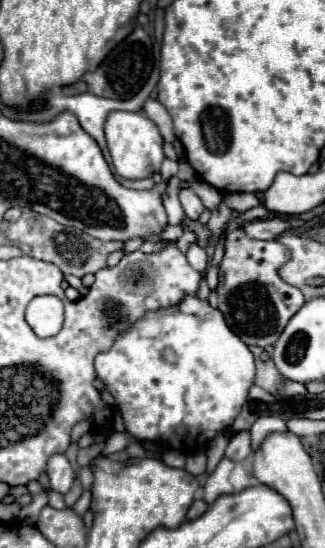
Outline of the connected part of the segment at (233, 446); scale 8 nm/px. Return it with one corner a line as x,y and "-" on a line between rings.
240,431
236,433
232,439
230,439
230,445
226,449
226,455
228,459
232,461
244,461
252,455
252,449
250,449
250,431

